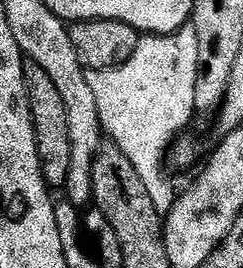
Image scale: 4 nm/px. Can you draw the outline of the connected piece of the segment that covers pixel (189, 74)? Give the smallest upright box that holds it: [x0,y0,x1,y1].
[87,25,197,213]

